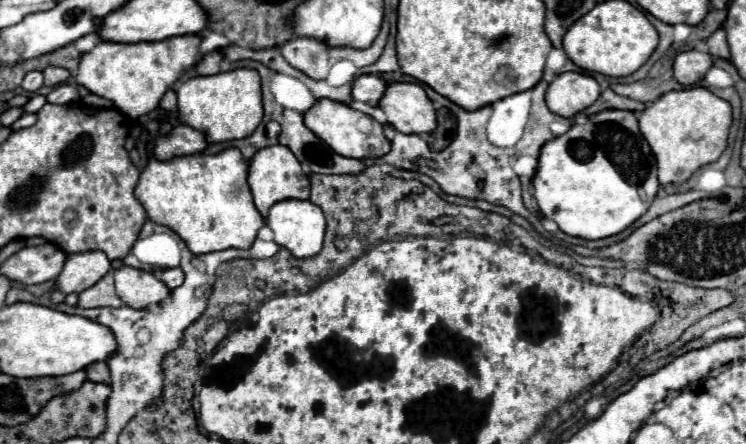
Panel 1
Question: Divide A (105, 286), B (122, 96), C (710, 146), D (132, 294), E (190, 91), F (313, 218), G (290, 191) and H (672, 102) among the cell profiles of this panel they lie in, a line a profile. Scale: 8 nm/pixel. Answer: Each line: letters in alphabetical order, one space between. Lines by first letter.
A
B
C H
D
E
F
G

